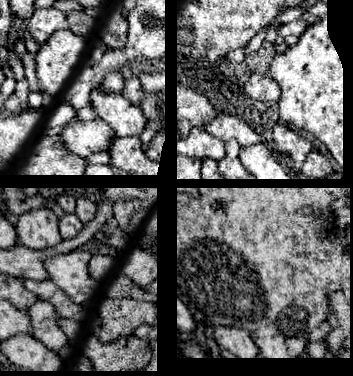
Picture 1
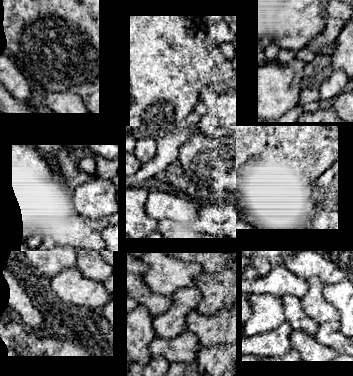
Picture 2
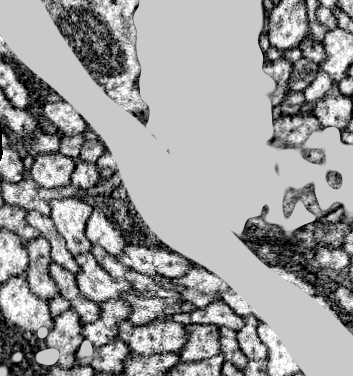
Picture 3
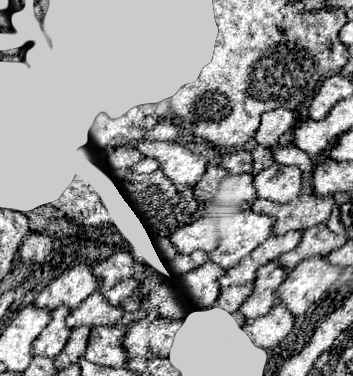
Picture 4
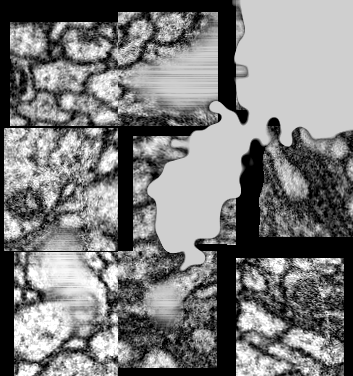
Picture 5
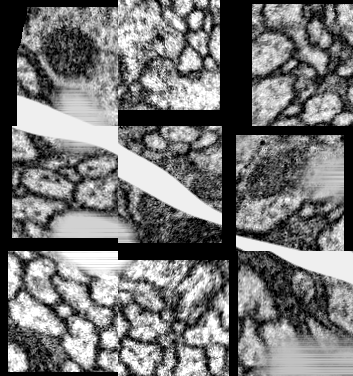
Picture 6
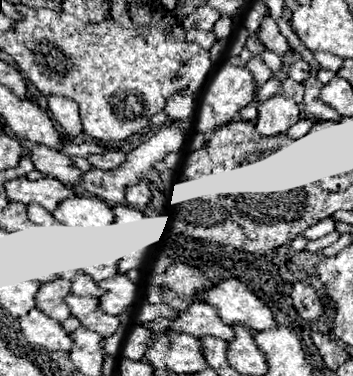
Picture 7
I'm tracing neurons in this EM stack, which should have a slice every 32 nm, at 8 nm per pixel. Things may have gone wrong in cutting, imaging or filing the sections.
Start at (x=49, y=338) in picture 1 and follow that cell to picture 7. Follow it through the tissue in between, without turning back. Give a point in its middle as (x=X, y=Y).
(x=52, y=296)

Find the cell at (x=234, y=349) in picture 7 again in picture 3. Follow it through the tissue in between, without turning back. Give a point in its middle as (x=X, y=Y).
(x=249, y=340)

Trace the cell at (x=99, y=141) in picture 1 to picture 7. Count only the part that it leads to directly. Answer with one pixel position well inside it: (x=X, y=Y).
(x=278, y=115)

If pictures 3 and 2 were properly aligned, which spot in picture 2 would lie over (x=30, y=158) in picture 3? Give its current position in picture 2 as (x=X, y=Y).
(x=70, y=186)

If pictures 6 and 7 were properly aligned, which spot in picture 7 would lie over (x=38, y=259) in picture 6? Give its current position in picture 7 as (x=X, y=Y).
(x=57, y=283)

